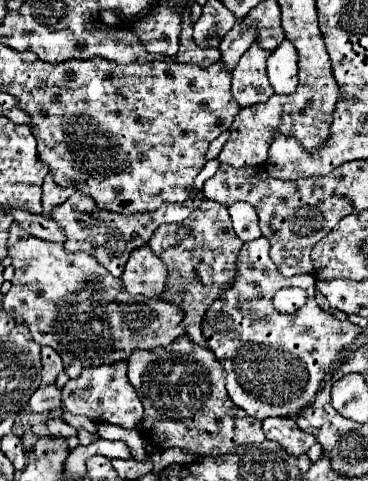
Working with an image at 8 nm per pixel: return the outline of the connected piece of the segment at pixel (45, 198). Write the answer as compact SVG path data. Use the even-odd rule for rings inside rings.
M50 174L46 176L42 190L44 190L44 192L42 192L42 216L44 216L44 218L50 218L50 216L52 216L52 208L64 204L64 200L68 200L68 198L76 192L76 188L72 188L72 186L70 186L70 188L60 188L60 186L52 180Z

